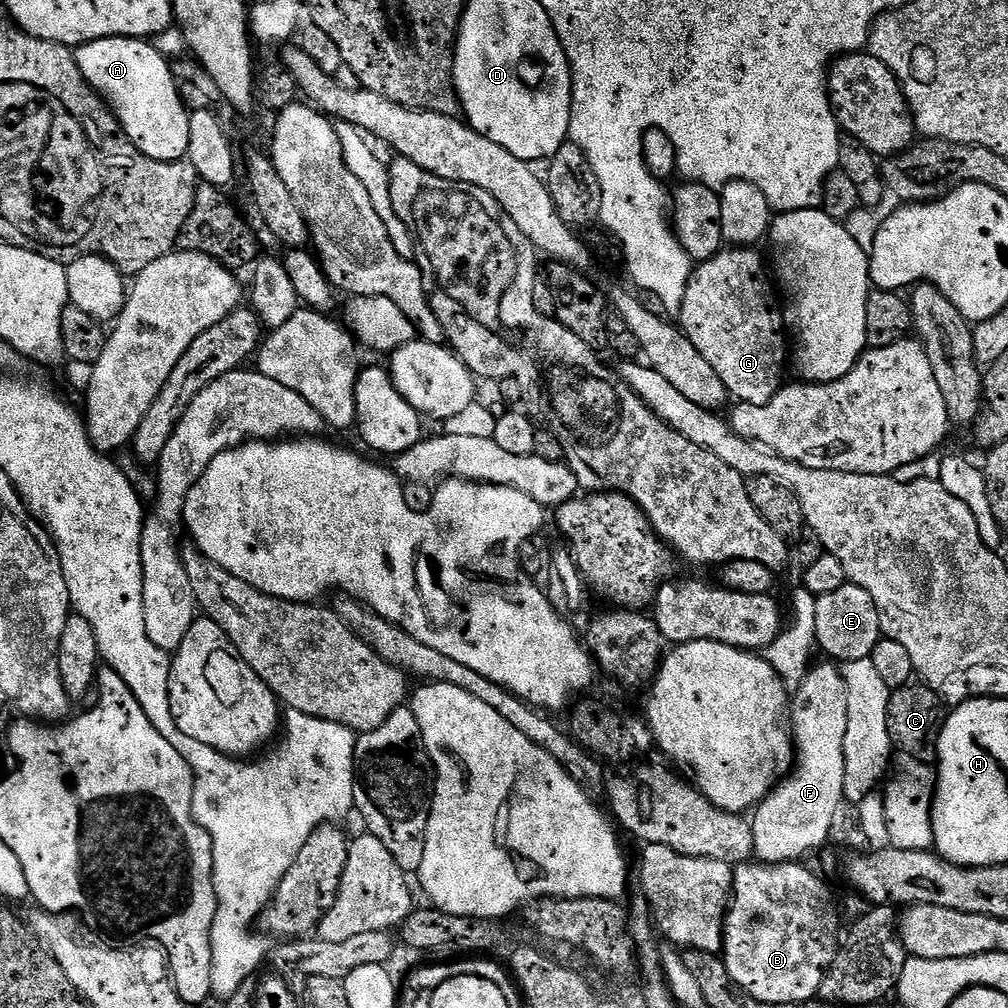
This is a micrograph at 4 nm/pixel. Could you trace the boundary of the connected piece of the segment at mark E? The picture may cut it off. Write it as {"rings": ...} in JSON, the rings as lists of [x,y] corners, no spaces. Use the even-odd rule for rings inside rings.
{"rings":[[[846,583],[842,590],[822,594],[816,597],[816,600],[815,629],[819,651],[824,651],[829,661],[839,662],[841,665],[871,657],[874,646],[878,646],[882,638],[874,598],[870,598],[870,594],[862,590],[862,586]]]}

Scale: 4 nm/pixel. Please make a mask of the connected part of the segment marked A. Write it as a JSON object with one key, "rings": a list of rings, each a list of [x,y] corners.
{"rings":[[[111,36],[105,40],[91,40],[89,44],[81,44],[75,49],[75,54],[78,70],[82,70],[88,85],[104,99],[130,142],[134,142],[142,154],[155,160],[183,160],[187,157],[190,146],[190,112],[179,97],[177,77],[172,77],[172,68],[168,65],[171,63],[162,54],[158,54],[155,43],[144,38]]]}

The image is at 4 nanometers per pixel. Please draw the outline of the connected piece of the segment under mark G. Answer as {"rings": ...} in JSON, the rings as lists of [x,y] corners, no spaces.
{"rings":[[[728,246],[709,260],[697,263],[686,286],[686,298],[680,303],[678,327],[694,342],[694,350],[714,366],[729,397],[742,404],[762,406],[770,402],[785,383],[784,363],[787,365],[790,360],[790,340],[784,327],[784,313],[778,307],[777,293],[776,296],[772,293],[769,269],[768,272],[764,269],[764,260],[756,251],[752,246]]]}

